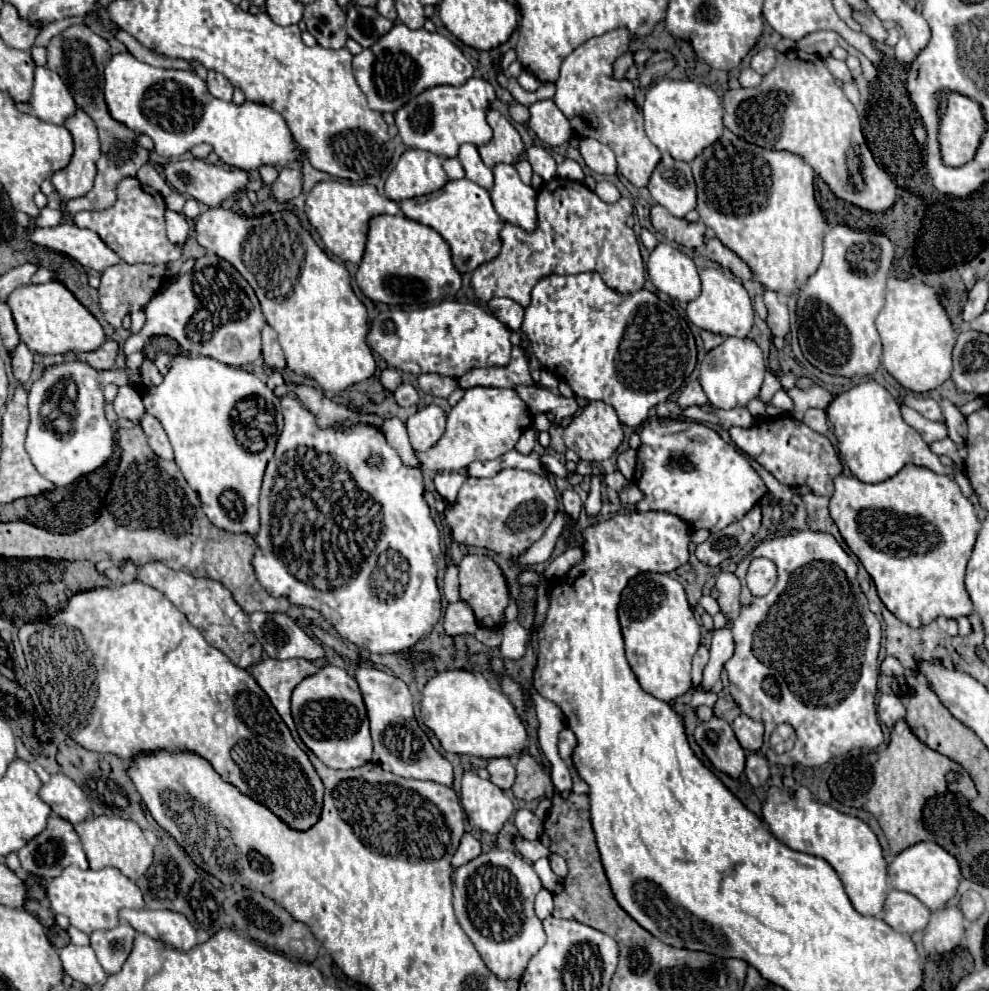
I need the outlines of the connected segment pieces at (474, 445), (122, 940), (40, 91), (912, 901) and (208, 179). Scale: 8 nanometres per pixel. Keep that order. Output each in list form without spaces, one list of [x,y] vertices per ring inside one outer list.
[[[476,386],[466,390],[464,398],[450,410],[446,432],[440,442],[424,454],[416,452],[416,456],[424,468],[430,468],[434,472],[458,472],[460,468],[470,466],[474,460],[494,460],[506,454],[516,446],[520,434],[530,428],[530,424],[530,410],[512,388],[506,390]]]
[[[120,922],[112,930],[96,930],[90,934],[90,946],[106,974],[116,974],[116,970],[120,970],[120,966],[126,962],[134,936],[136,930],[132,930],[128,922]]]
[[[36,68],[36,80],[30,100],[32,112],[50,124],[64,124],[76,112],[76,104],[60,76],[48,68]]]
[[[892,890],[886,898],[884,910],[878,916],[868,916],[868,918],[880,918],[888,926],[892,926],[896,932],[914,934],[926,928],[930,920],[930,910],[916,896],[908,892]]]
[[[198,158],[166,164],[164,174],[176,192],[188,194],[210,208],[220,206],[236,190],[248,184],[248,174],[244,170],[224,170]]]

